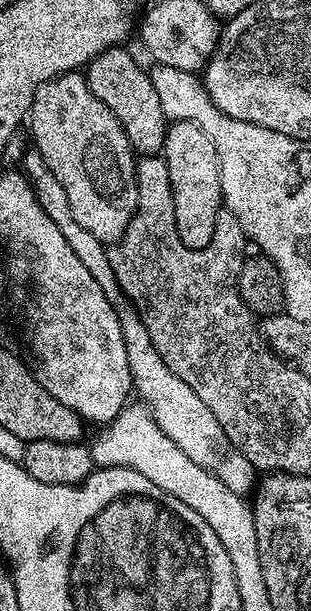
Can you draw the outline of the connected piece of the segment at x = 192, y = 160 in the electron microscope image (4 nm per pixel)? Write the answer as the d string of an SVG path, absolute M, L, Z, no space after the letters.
M173 121L167 126L161 156L169 171L177 235L187 249L203 249L214 242L215 227L221 221L219 209L221 211L223 205L223 192L217 147L213 147L213 139L209 139L209 135L205 135L197 123Z

